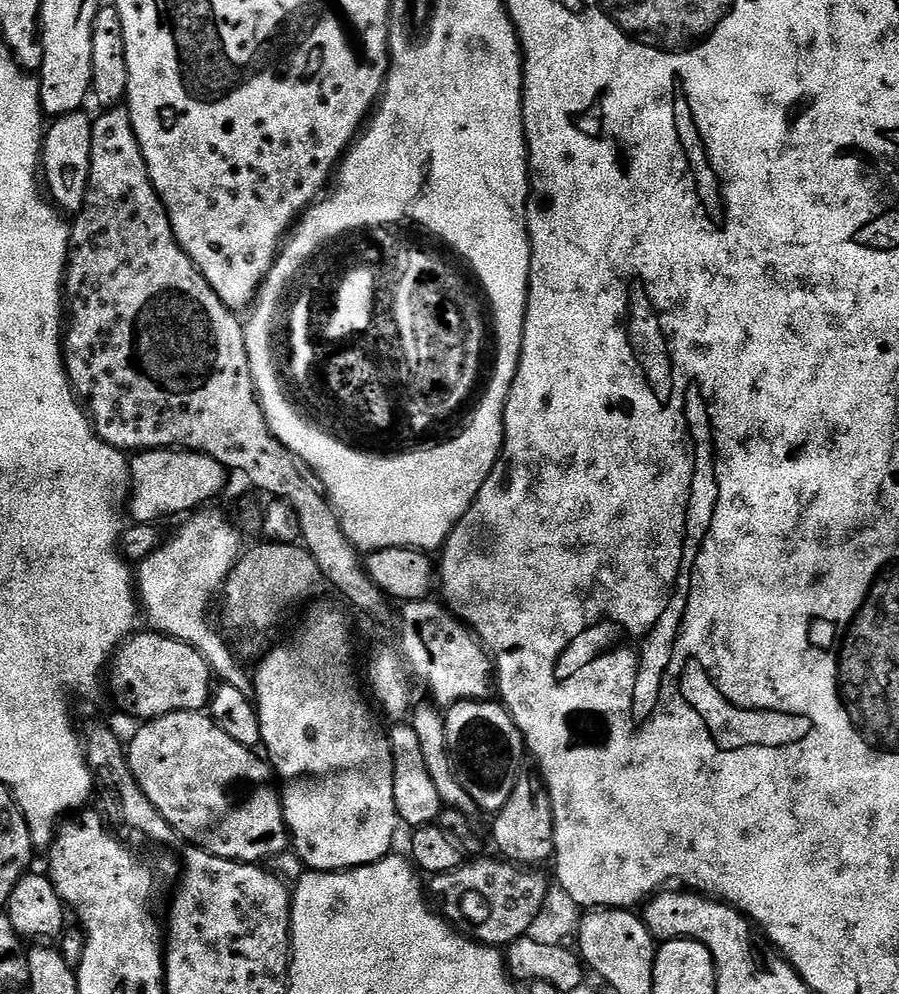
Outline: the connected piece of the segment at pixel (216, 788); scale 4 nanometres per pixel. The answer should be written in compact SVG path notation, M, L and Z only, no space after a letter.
M207 711L166 714L165 716L159 716L156 720L141 723L139 727L140 729L133 734L132 741L129 739L126 744L128 765L138 782L138 786L142 786L142 794L146 794L146 798L150 798L150 802L154 802L158 814L162 814L162 818L166 818L166 822L170 822L170 826L175 830L177 837L181 841L183 839L188 840L184 842L197 848L205 848L207 852L214 854L218 858L238 860L241 864L268 862L264 860L270 859L271 856L280 856L286 850L289 851L290 837L288 835L288 823L284 821L282 792L274 779L274 769L271 763L259 751L234 742L234 738L230 738L230 734L226 734L226 730L218 727Z

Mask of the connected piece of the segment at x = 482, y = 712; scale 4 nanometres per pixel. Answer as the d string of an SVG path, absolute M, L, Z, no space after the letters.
M492 698L459 700L447 709L444 725L458 782L462 782L466 794L478 802L481 813L500 812L510 802L514 786L518 786L522 775L520 767L524 764L524 756L526 760L524 735L518 730L514 718L503 703Z

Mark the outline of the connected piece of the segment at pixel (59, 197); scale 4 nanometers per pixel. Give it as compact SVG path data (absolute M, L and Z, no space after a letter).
M81 110L53 119L42 137L42 184L51 203L64 214L75 214L82 210L88 189L92 165L90 138L93 117L86 113L87 111Z

